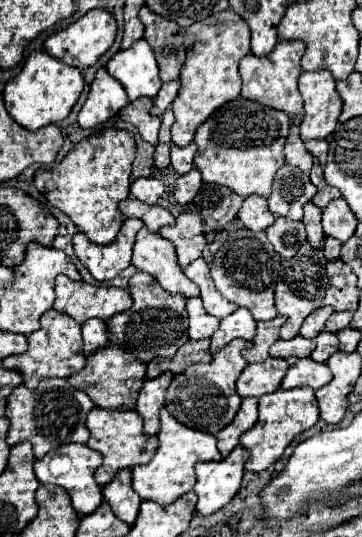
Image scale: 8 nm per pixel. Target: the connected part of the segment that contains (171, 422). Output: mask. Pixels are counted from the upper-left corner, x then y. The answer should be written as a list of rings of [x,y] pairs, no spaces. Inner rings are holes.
[[[165,407],[161,411],[161,433],[157,437],[159,437],[159,449],[157,449],[155,457],[147,465],[133,467],[133,489],[141,499],[169,505],[193,489],[193,485],[197,481],[195,469],[193,469],[195,463],[223,459],[217,449],[217,439],[211,433],[195,431],[195,429],[179,423]]]

